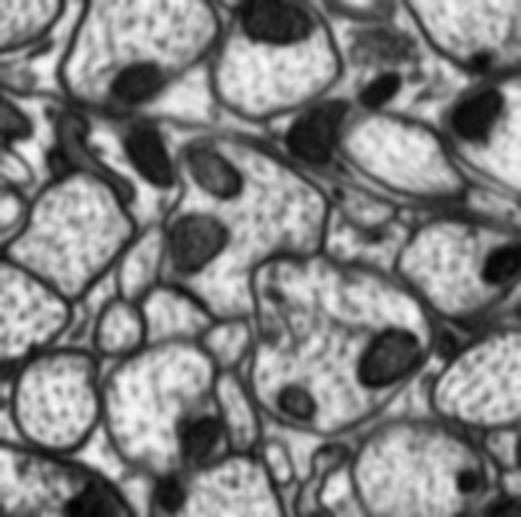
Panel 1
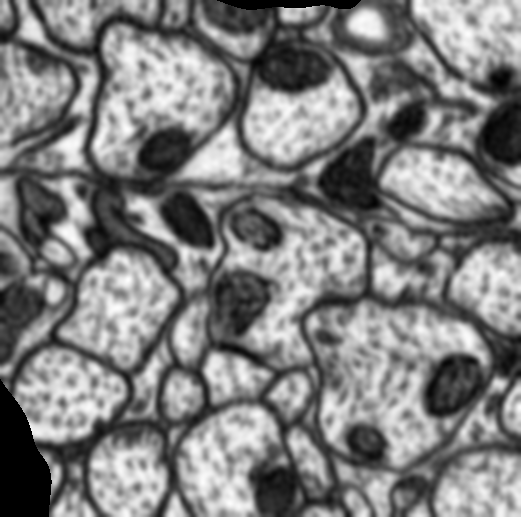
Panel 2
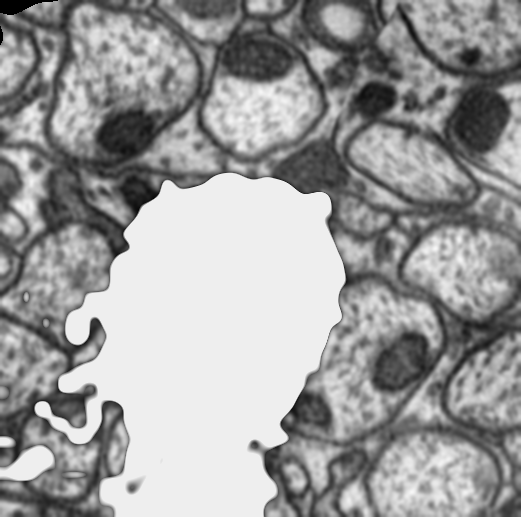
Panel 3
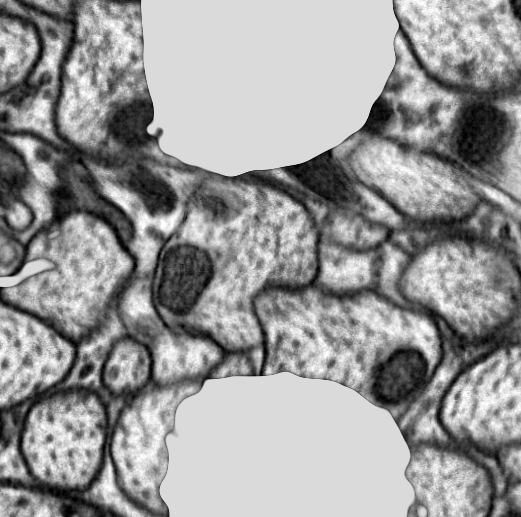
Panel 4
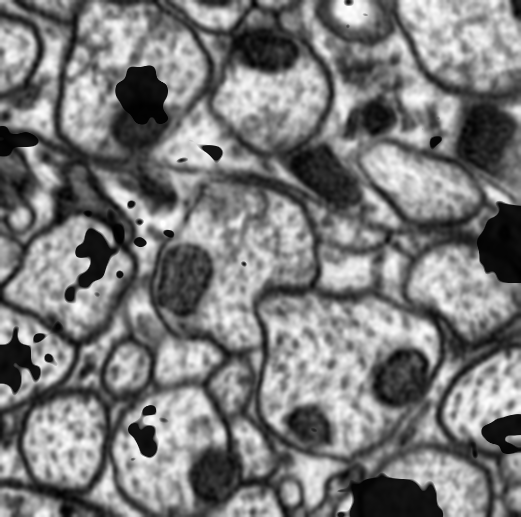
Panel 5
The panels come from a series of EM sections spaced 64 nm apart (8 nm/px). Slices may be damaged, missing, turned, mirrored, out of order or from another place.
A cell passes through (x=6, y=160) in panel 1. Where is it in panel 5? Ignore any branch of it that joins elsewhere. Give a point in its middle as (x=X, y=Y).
(x=21, y=218)

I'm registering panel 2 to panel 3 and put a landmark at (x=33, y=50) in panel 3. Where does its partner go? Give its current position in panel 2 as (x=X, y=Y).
(x=70, y=79)

